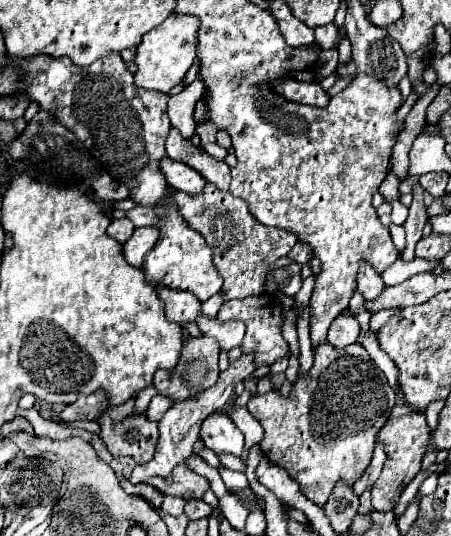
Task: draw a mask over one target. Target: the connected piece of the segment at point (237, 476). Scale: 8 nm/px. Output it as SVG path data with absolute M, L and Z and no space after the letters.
M219 468L219 474L221 474L229 494L233 494L239 502L243 502L249 508L249 512L263 512L261 504L255 500L255 494L251 492L249 482L247 482L243 472L233 472L233 470L227 470L227 468Z

